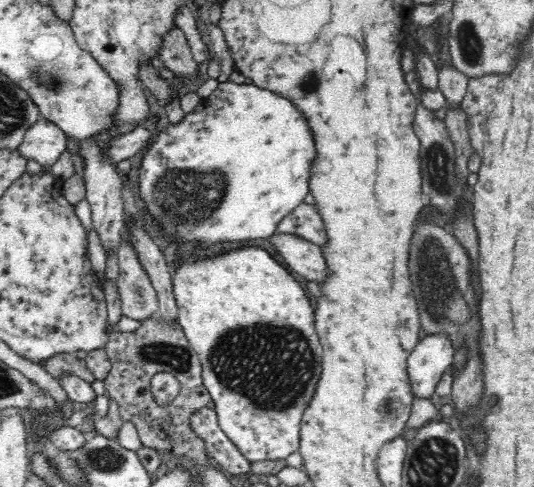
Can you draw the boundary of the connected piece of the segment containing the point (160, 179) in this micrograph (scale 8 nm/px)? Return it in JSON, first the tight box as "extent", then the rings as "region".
{"extent":[136,83,318,242],"region":[[[219,83],[210,96],[202,98],[195,109],[186,114],[181,124],[169,124],[147,148],[136,195],[146,209],[153,226],[172,240],[233,242],[267,238],[276,234],[277,225],[289,217],[309,196],[309,185],[318,158],[315,136],[305,114],[284,96],[259,88],[259,85]]]}

